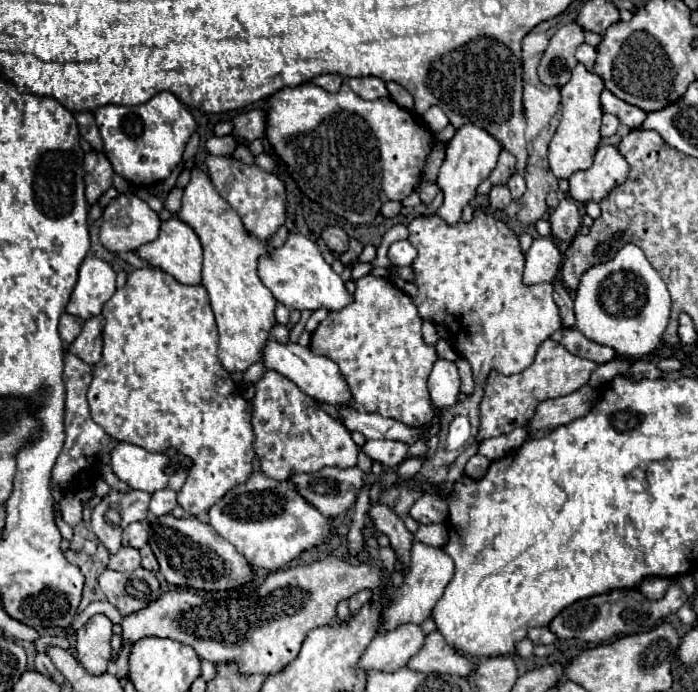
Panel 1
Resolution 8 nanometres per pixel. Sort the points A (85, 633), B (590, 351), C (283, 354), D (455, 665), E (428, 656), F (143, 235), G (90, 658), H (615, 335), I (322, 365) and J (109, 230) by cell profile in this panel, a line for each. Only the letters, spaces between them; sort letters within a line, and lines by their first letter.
A G
B
C I
D E
F J
H

